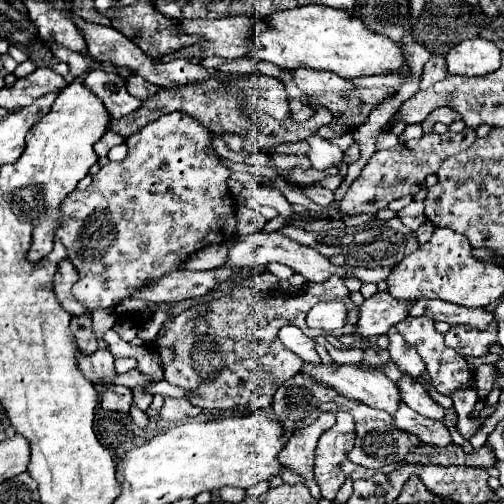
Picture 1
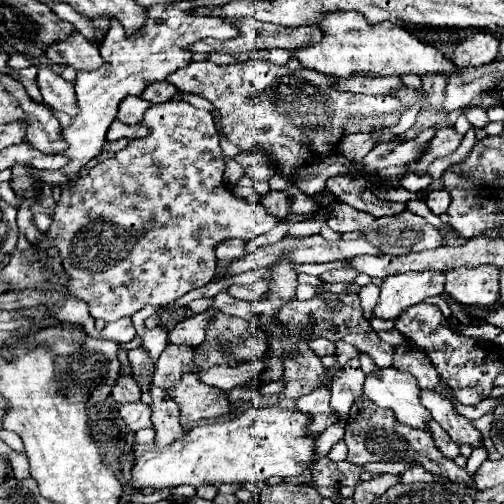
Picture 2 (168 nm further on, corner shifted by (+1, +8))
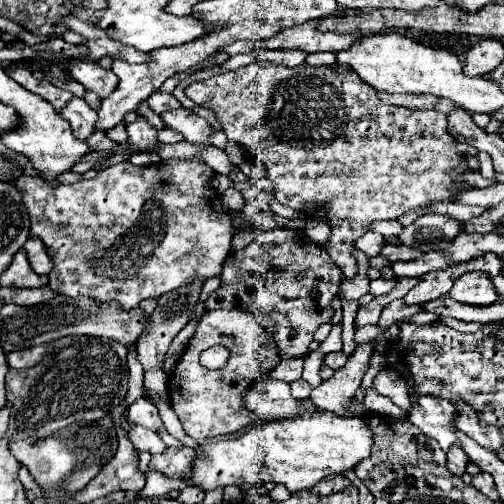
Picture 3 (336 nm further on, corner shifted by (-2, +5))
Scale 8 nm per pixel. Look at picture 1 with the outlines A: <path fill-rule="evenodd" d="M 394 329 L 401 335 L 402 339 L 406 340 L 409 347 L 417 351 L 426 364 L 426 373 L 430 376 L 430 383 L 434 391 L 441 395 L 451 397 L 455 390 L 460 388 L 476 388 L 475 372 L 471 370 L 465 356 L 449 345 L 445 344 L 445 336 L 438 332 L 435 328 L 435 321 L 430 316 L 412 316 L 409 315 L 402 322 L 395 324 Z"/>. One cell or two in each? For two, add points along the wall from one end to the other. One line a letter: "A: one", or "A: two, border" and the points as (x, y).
A: one

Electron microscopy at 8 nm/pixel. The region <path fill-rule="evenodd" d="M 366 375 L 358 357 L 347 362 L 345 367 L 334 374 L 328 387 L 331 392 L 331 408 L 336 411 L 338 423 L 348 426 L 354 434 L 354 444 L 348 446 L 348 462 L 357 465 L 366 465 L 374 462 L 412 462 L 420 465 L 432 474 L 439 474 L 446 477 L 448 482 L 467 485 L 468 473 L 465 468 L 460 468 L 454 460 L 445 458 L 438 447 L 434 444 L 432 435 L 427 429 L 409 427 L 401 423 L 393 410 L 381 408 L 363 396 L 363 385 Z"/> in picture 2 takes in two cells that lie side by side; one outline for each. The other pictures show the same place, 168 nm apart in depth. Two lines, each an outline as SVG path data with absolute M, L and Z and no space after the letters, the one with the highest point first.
M358 357L347 362L345 367L334 374L328 387L331 392L331 408L336 411L338 423L348 426L349 411L357 397L363 395L366 375Z
M363 395L357 397L357 400L351 405L348 427L353 429L354 434L354 444L346 444L348 446L346 460L351 464L366 465L390 460L392 462L412 462L432 474L446 477L448 482L467 485L467 480L470 479L465 468L460 468L454 463L454 460L443 456L427 429L409 427L408 424L401 423L393 415L393 410L381 408Z

